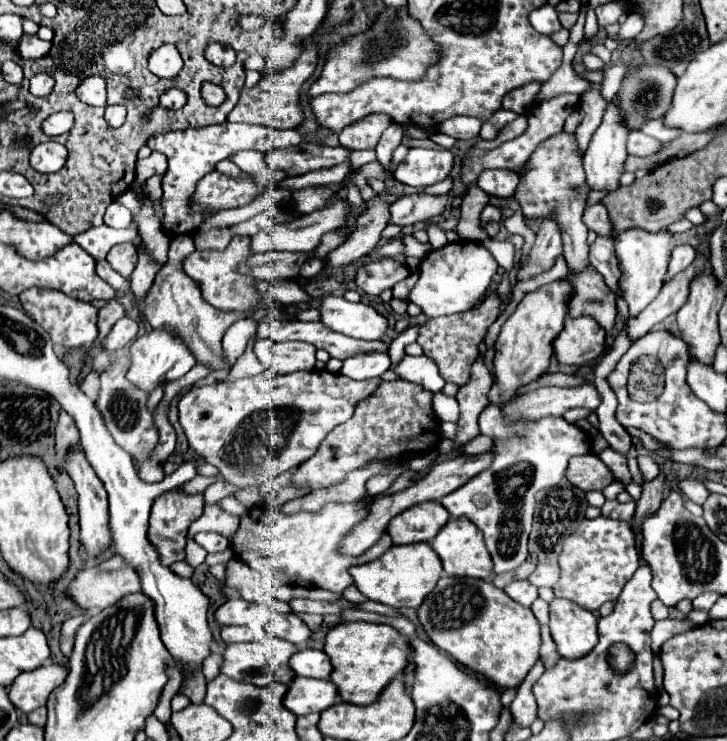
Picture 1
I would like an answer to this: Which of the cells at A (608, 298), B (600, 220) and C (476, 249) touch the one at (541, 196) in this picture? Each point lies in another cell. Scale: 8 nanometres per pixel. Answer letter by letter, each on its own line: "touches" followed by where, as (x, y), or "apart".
A: touches (579, 271)
B: touches (583, 220)
C: apart

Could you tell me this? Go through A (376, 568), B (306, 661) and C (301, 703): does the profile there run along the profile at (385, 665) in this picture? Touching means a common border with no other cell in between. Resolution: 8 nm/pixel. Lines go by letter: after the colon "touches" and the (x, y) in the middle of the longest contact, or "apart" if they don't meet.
A: apart
B: touches (329, 660)
C: touches (336, 687)

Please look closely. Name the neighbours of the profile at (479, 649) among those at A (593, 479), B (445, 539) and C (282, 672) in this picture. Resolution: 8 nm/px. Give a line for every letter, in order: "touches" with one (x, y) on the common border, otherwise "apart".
A: apart
B: touches (466, 577)
C: apart

